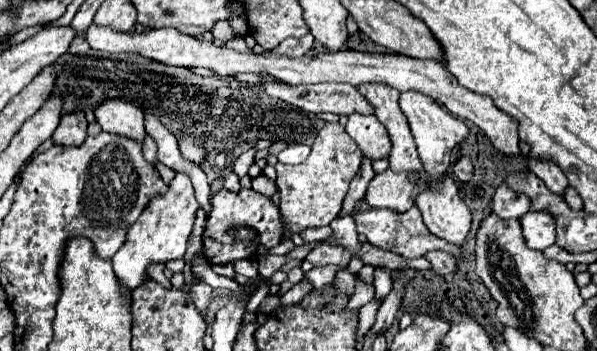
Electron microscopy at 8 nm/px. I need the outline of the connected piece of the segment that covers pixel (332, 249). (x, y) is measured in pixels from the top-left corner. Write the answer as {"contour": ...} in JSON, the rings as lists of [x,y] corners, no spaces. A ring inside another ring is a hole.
{"contour":[[[323,241],[317,247],[313,247],[305,259],[309,263],[313,263],[315,267],[323,267],[323,265],[347,267],[347,263],[351,259],[351,253],[345,247],[341,247],[341,245],[333,245],[333,243]]]}

